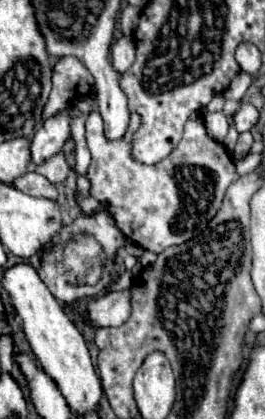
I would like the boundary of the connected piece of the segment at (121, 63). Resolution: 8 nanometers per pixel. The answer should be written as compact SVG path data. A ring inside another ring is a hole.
M121 37L113 43L111 47L111 59L113 59L113 67L123 73L133 65L135 59L135 41L133 37Z

